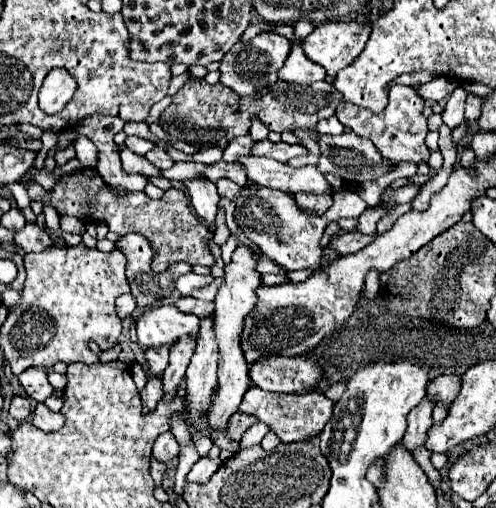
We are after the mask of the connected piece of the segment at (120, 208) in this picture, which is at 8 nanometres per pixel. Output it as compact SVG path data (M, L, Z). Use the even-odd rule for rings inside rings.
M77 170L69 176L63 176L53 192L45 192L39 184L29 184L27 188L31 200L39 200L43 204L51 204L59 214L75 216L81 220L105 220L109 224L109 231L124 236L134 232L143 234L153 250L155 256L151 260L151 268L155 272L163 272L169 264L173 262L189 262L201 264L201 266L213 266L215 258L205 250L205 242L209 242L209 228L191 212L189 208L189 198L185 196L183 190L169 188L165 190L163 198L151 200L145 192L129 192L127 196L119 198L113 188L109 188L103 178L97 174L97 170Z

